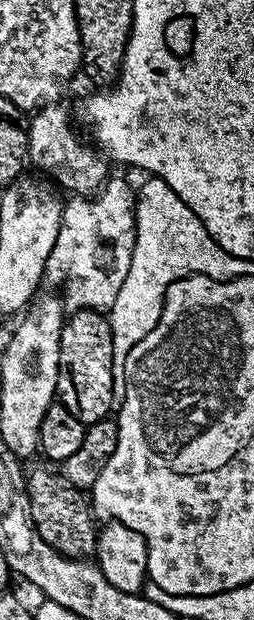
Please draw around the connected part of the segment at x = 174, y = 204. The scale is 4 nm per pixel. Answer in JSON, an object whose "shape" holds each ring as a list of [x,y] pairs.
{"shape":[[[151,176],[143,185],[138,185],[135,198],[135,245],[131,251],[129,274],[125,274],[125,282],[121,282],[117,302],[113,302],[113,306],[109,309],[113,334],[113,390],[116,397],[122,398],[125,394],[125,358],[129,350],[133,350],[133,346],[141,342],[141,338],[145,338],[145,334],[149,334],[153,326],[157,326],[163,313],[161,302],[157,302],[157,306],[155,302],[153,304],[147,302],[147,306],[139,306],[137,292],[147,288],[147,296],[149,296],[149,290],[165,290],[149,288],[149,278],[147,278],[149,266],[169,264],[169,262],[179,262],[179,264],[197,262],[203,264],[203,268],[207,266],[209,272],[213,273],[213,270],[219,272],[219,268],[213,266],[219,264],[219,252],[215,252],[215,247],[218,245],[217,241],[208,234],[205,225],[197,218],[197,214],[193,214],[193,210],[189,210],[189,206],[181,202],[178,194],[161,177]]]}

